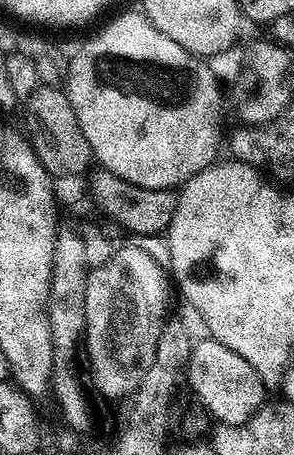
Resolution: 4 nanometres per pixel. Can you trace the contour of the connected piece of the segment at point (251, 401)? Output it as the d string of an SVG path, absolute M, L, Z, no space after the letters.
M211 337L197 338L192 345L188 370L186 372L187 386L192 386L192 391L197 395L199 406L203 407L217 424L229 427L240 427L247 423L266 402L266 388L264 382L254 373L250 361L242 361L234 349L226 349L218 340Z

